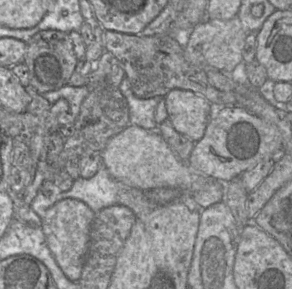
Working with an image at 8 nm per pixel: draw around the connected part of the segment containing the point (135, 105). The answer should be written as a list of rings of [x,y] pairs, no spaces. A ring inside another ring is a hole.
[[[126,77],[120,84],[120,91],[128,105],[130,124],[137,125],[146,130],[158,131],[158,125],[154,121],[154,115],[158,103],[164,97],[138,98],[133,93],[130,82]]]

